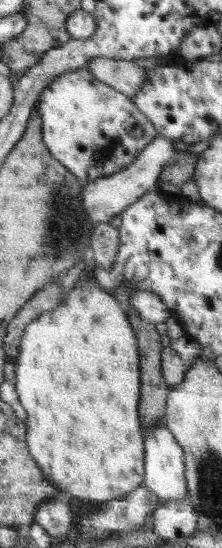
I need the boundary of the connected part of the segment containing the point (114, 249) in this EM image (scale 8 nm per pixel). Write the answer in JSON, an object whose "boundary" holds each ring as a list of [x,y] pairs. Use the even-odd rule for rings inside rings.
{"boundary":[[[109,222],[98,223],[94,228],[92,247],[92,264],[106,271],[112,269],[118,256],[120,230],[114,228]]]}

